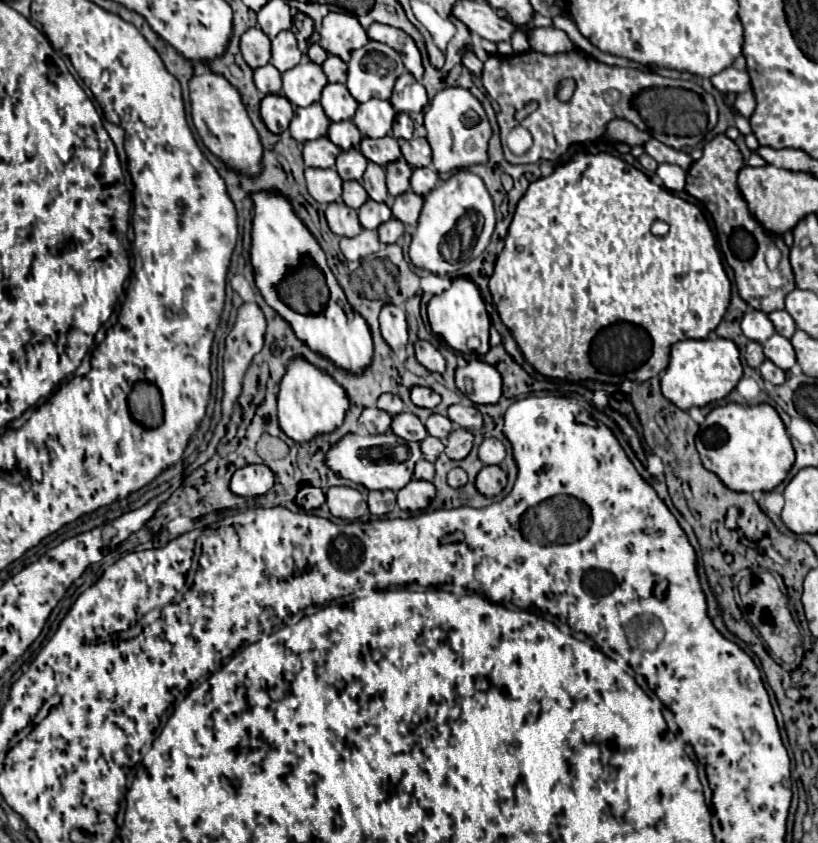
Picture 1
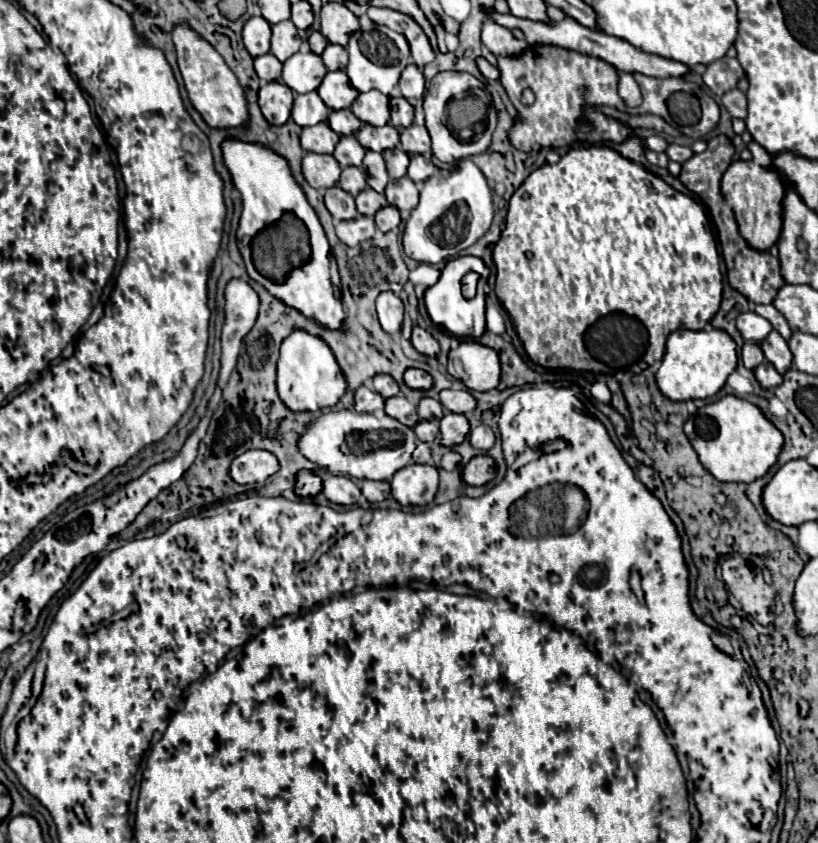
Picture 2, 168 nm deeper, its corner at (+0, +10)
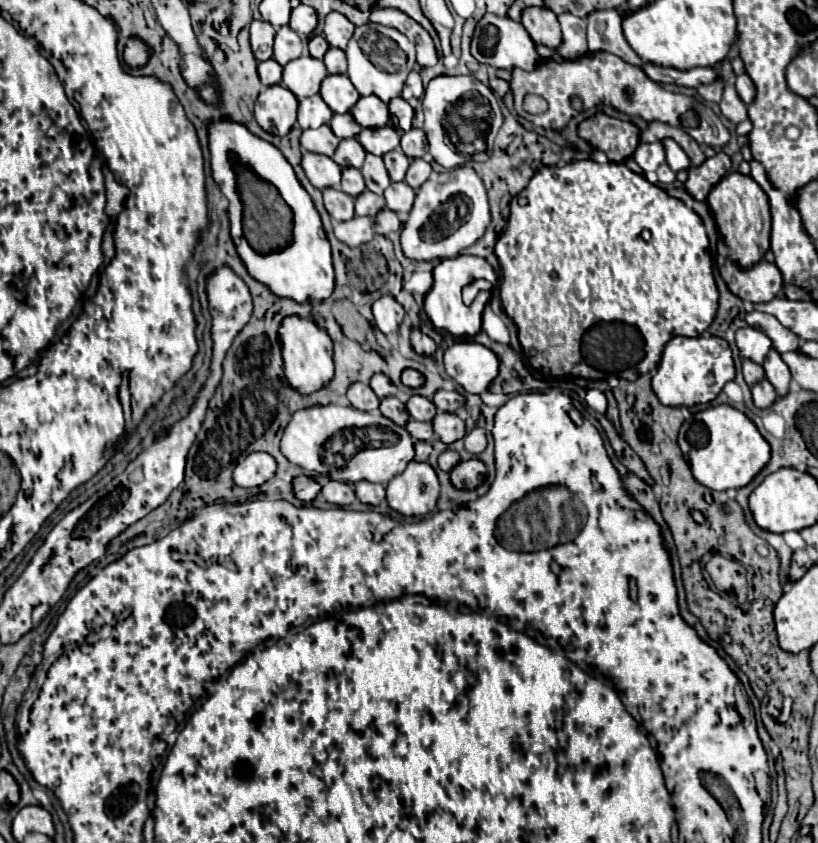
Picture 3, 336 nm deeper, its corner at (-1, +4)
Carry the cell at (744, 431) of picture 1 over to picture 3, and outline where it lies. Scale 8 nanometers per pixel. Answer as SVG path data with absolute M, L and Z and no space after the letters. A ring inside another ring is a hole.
M721 404L693 414L679 436L679 448L693 472L693 478L711 490L729 490L747 486L771 458L767 440L755 424L733 406Z

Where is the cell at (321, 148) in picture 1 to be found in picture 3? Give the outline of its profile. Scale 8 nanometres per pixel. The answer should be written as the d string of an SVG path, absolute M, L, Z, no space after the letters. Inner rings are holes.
M321 126L315 130L303 130L303 134L301 134L301 146L305 150L325 154L329 158L333 156L337 144L339 144L339 138L331 132L329 126Z

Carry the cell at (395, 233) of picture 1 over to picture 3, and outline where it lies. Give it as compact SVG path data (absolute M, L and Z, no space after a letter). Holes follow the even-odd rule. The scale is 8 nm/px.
M383 208L377 216L375 216L375 232L377 234L389 234L389 232L397 232L401 228L401 222L397 218L397 214L389 208Z

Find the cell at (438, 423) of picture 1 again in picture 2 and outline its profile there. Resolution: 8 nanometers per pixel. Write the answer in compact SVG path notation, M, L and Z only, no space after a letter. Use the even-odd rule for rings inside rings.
M422 398L418 404L418 416L420 416L420 420L442 420L444 408L438 400Z

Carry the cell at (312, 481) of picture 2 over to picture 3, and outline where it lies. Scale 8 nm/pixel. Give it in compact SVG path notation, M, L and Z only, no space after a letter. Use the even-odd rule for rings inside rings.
M297 476L293 480L293 490L295 490L295 496L303 502L311 502L315 500L315 496L319 494L321 486L313 480L313 478L307 478L307 476Z

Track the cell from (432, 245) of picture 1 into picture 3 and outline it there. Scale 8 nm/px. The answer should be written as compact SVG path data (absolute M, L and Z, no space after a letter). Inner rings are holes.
M459 166L438 173L433 170L429 180L419 188L409 220L401 230L403 254L411 260L443 260L453 258L461 250L479 240L491 222L487 190L471 166Z

